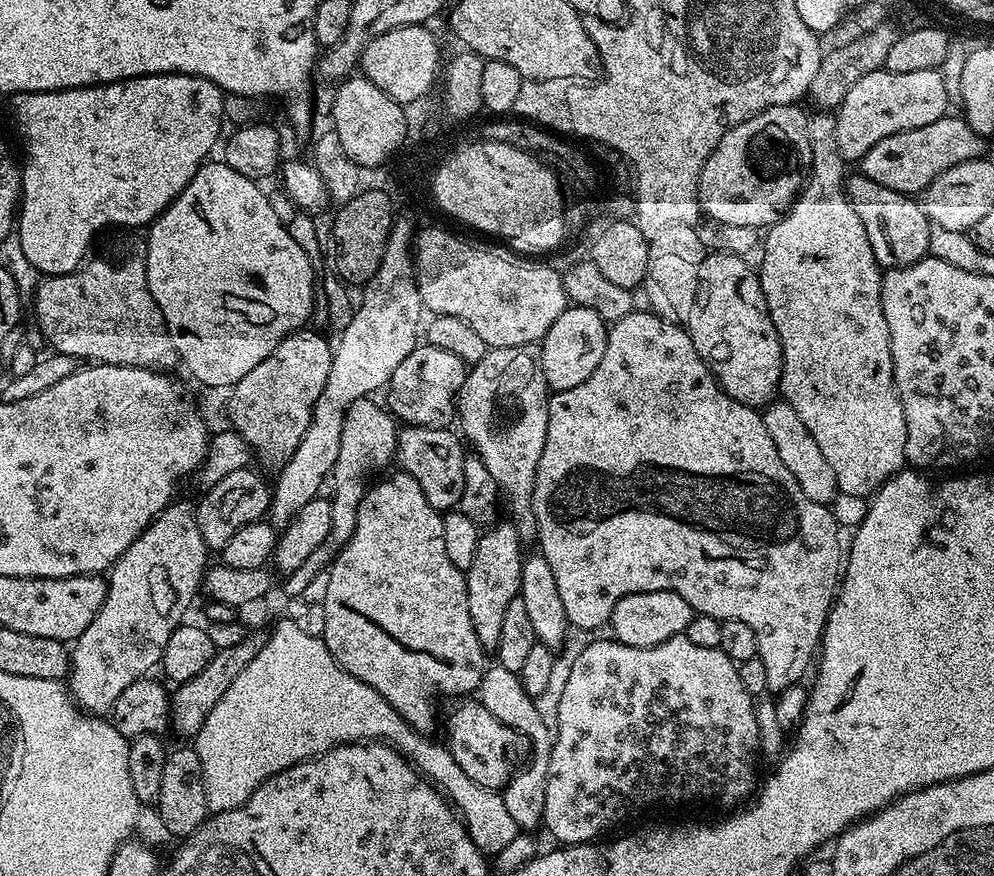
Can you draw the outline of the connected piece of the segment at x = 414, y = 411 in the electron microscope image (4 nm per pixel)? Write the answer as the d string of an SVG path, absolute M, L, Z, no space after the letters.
M427 342L421 343L404 359L402 366L398 366L398 370L394 370L394 374L388 379L386 407L397 421L403 422L405 420L403 423L408 426L417 424L427 428L442 428L451 425L458 412L458 393L464 384L465 375L466 365L462 358L458 358L458 354L450 354L450 350L442 350Z

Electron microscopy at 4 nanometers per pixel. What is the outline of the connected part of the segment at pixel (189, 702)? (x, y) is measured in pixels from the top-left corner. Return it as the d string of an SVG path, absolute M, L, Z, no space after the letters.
M249 631L242 638L242 642L238 642L238 646L218 648L210 658L210 662L206 662L202 674L194 674L194 678L179 685L175 689L176 692L173 691L170 696L171 731L173 733L176 731L180 736L195 737L206 722L210 710L214 710L214 706L218 706L218 698L222 698L222 694L226 694L230 682L234 682L234 678L238 678L238 674L242 674L242 670L246 670L246 666L250 666L250 662L254 662L254 654L258 654L258 650L262 650L265 639L263 631L261 633Z

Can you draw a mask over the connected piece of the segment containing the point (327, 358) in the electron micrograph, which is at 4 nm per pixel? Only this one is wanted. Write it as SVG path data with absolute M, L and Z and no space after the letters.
M301 330L291 332L246 378L232 385L227 400L231 427L245 440L249 448L254 450L255 459L269 464L273 470L279 469L298 450L298 442L306 434L306 426L310 426L310 418L314 414L314 406L318 402L318 394L322 394L322 386L326 386L326 378L330 374L333 345L328 344L327 335L319 331Z

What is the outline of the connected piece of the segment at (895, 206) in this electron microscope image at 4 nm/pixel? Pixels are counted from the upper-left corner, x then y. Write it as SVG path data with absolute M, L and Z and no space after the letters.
M855 174L856 176L849 175L844 181L844 192L848 195L848 201L850 206L854 206L854 214L858 214L859 220L862 221L862 227L866 229L866 238L870 238L870 250L874 250L874 258L880 263L881 269L887 270L890 268L905 268L923 260L928 255L928 247L930 246L930 230L933 223L928 219L928 216L924 212L921 201L913 198L909 193L899 192L898 190L890 190L890 186L882 186L879 182L874 182L874 178L866 178L863 174Z

